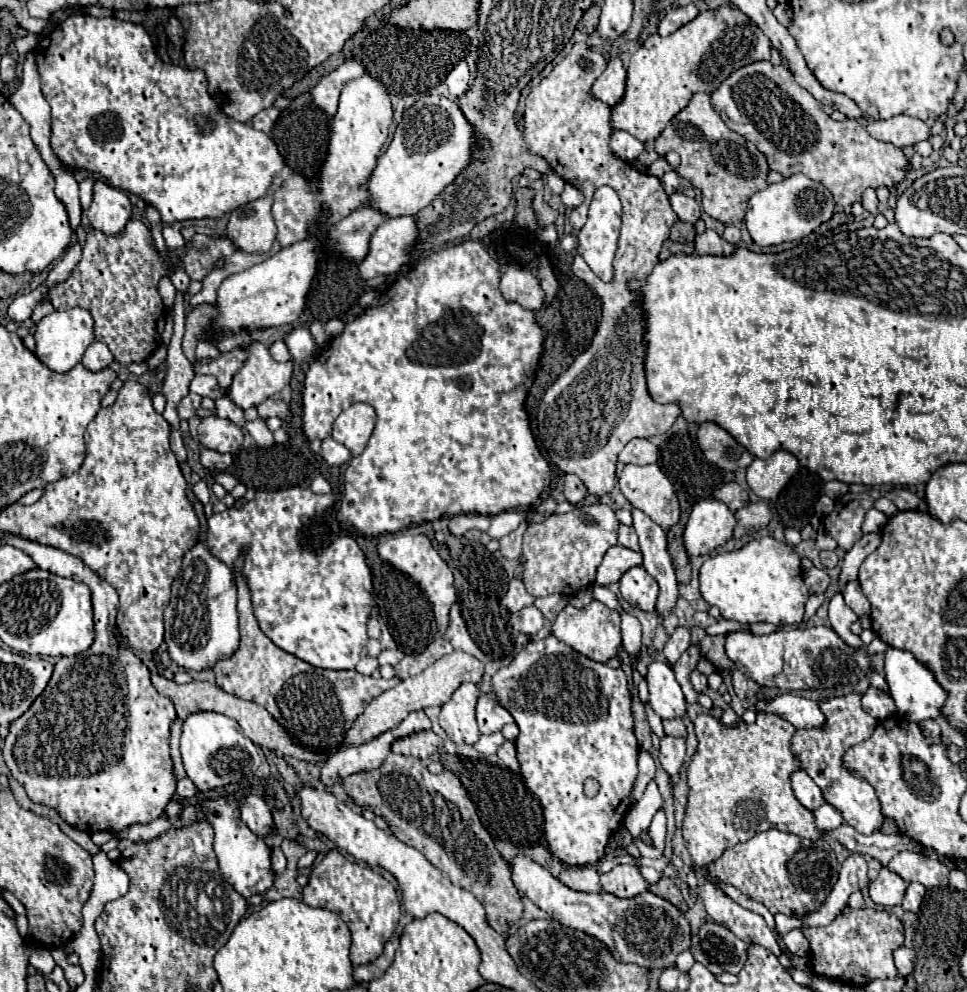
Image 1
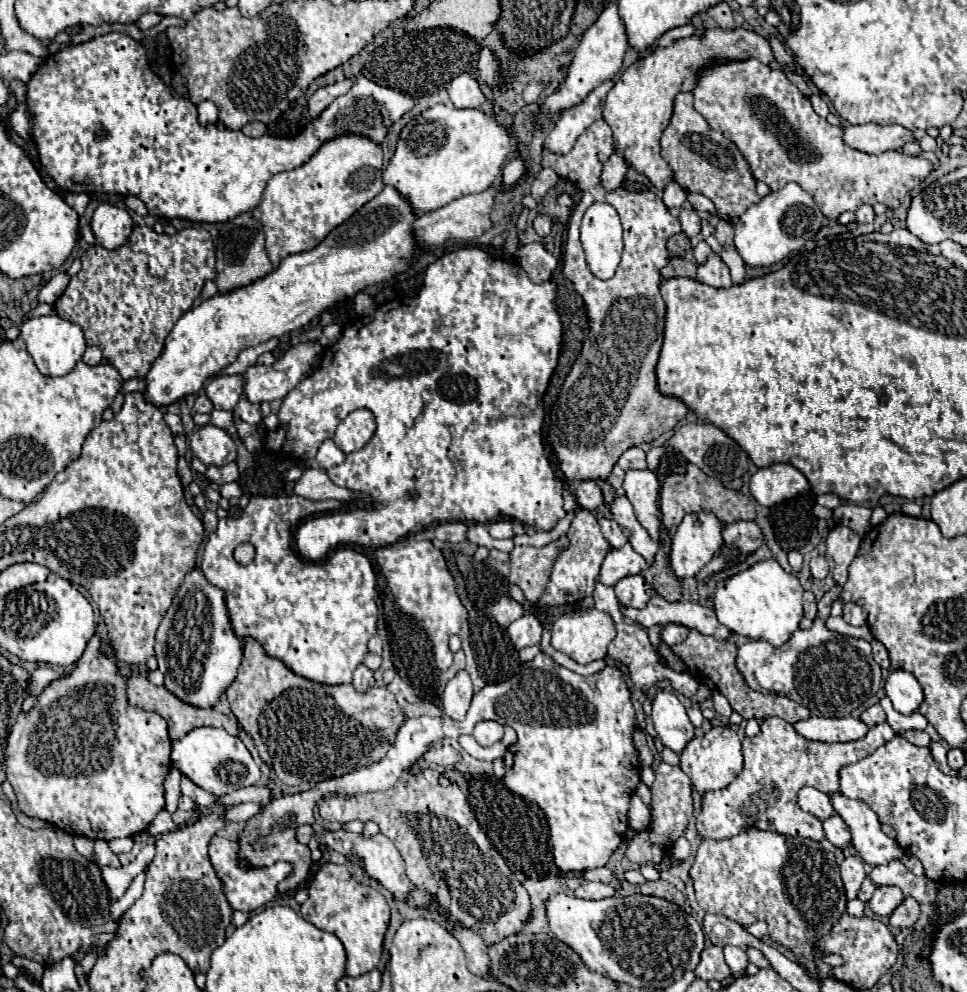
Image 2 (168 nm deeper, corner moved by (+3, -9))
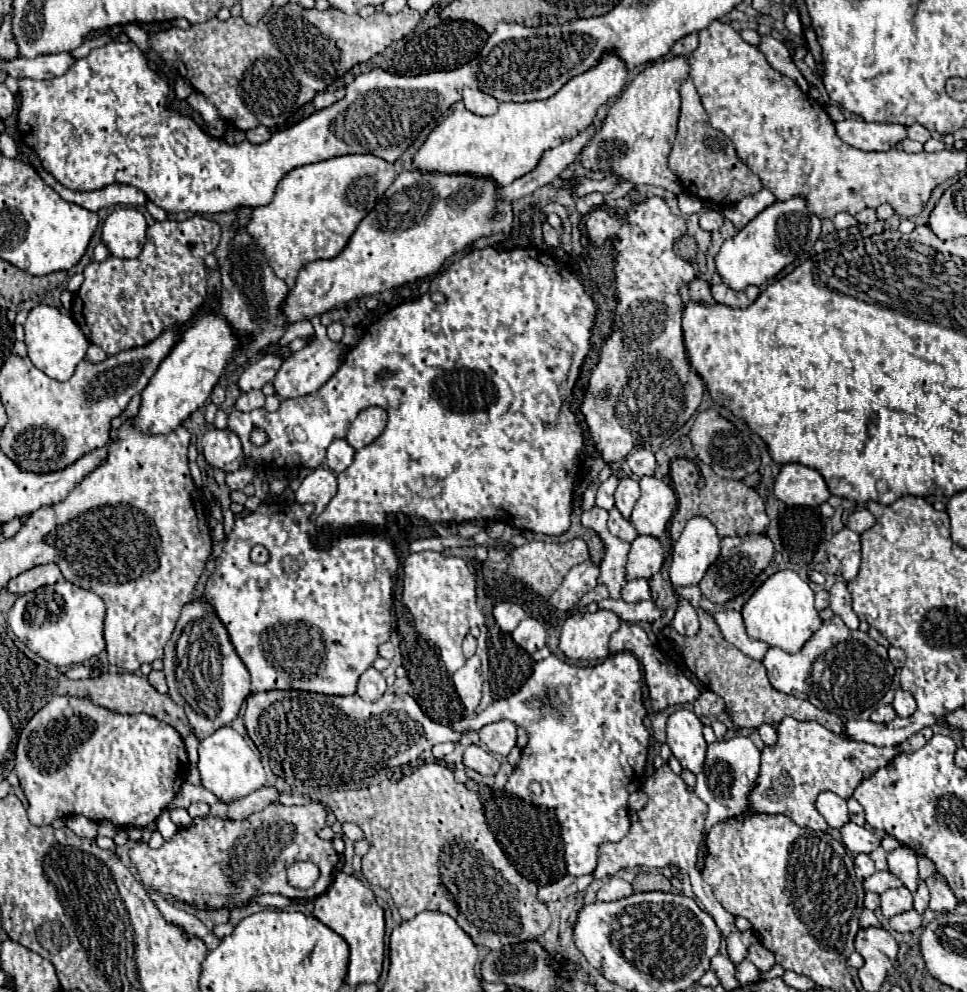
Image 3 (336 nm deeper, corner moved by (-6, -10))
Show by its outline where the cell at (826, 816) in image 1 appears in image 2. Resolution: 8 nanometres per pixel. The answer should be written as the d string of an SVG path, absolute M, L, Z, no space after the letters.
M832 815L828 819L822 821L824 825L824 833L826 833L826 839L836 845L836 847L844 847L844 845L850 845L850 831L848 831L848 825L844 825L844 821L838 817L838 815Z

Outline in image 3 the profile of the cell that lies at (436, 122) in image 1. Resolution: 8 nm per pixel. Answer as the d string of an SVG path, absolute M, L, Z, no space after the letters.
M605 54L597 66L571 78L555 96L541 102L503 102L493 116L477 116L469 110L455 110L437 128L417 152L413 168L443 174L477 174L493 178L499 186L529 174L543 152L573 140L595 122L601 106L617 98L625 86L627 68L615 54Z

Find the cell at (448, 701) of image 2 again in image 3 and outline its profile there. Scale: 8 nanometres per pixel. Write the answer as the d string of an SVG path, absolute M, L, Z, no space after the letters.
M471 656L465 666L461 670L457 670L453 674L453 684L455 684L455 690L461 698L461 702L465 704L467 712L473 714L479 700L481 700L481 684L483 684L483 676L481 676L481 660L479 656Z

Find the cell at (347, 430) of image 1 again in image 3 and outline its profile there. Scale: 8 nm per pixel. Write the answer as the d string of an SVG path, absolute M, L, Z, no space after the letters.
M371 406L359 412L359 416L351 422L347 442L355 448L361 450L363 446L371 444L387 426L387 412L383 408Z

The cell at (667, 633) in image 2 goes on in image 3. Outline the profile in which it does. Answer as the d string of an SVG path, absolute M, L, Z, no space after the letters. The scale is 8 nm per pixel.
M679 598L677 612L675 612L675 618L673 618L671 626L673 626L679 634L685 634L685 636L697 634L697 626L699 626L699 622L697 622L697 610L689 604L689 600Z

